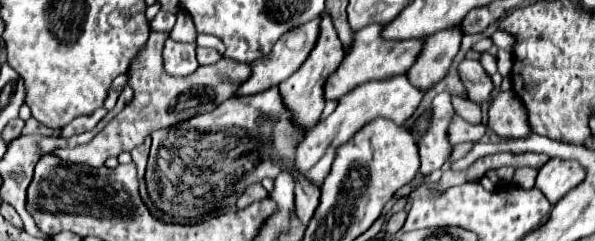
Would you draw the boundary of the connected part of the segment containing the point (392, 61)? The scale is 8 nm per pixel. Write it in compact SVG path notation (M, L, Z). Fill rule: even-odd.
M365 26L365 30L357 30L353 34L343 62L335 72L329 74L325 82L325 100L339 100L343 94L371 80L387 80L399 76L411 66L413 58L417 58L417 54L421 52L423 42L385 42L379 32L381 26Z

